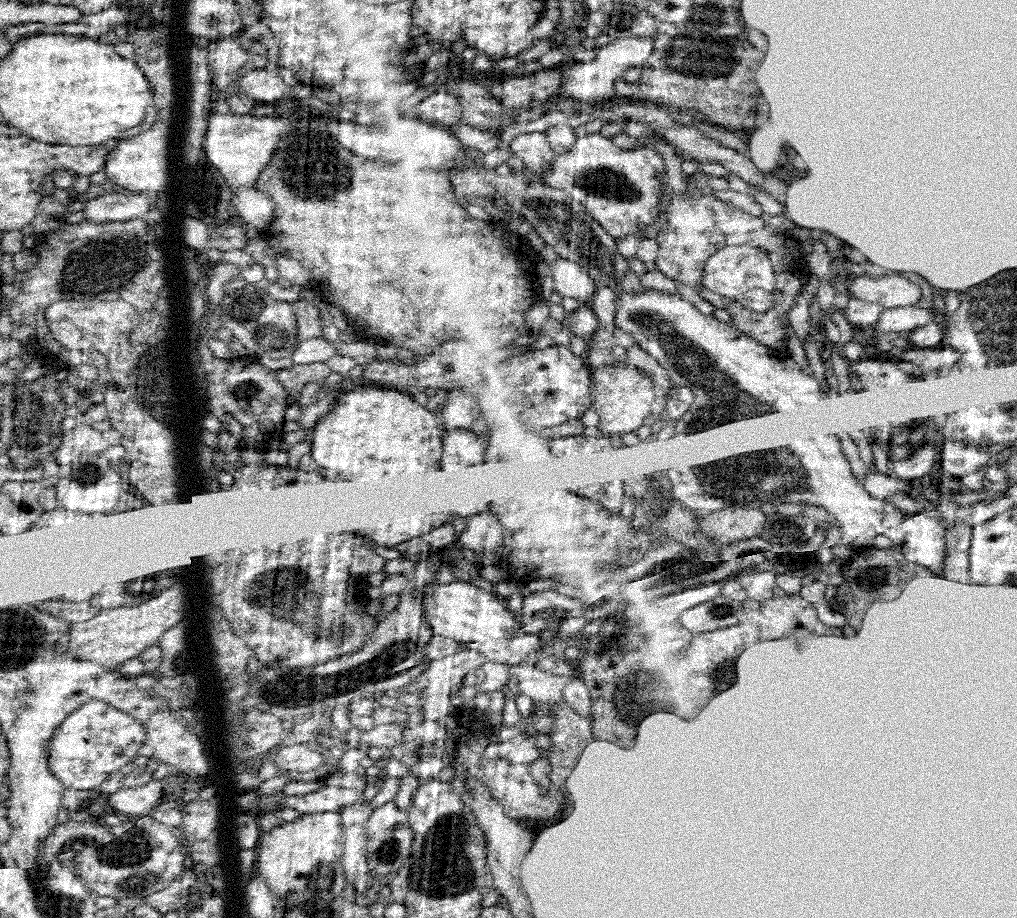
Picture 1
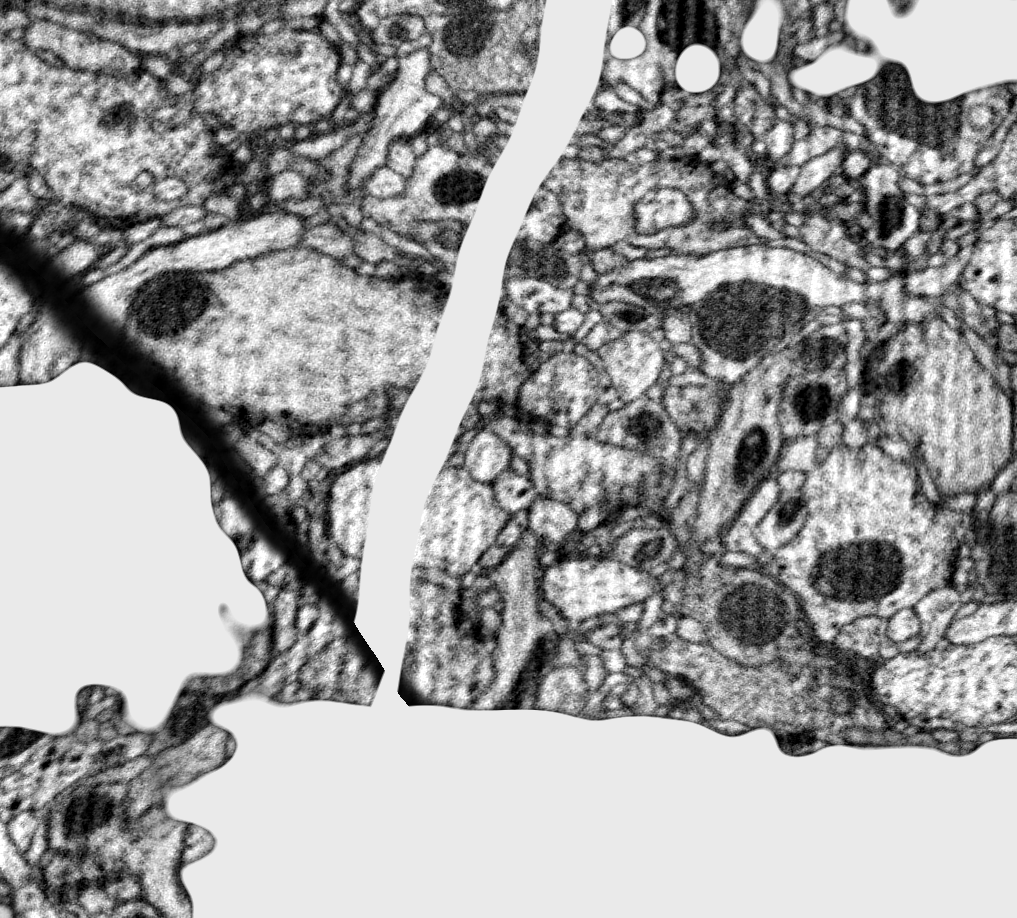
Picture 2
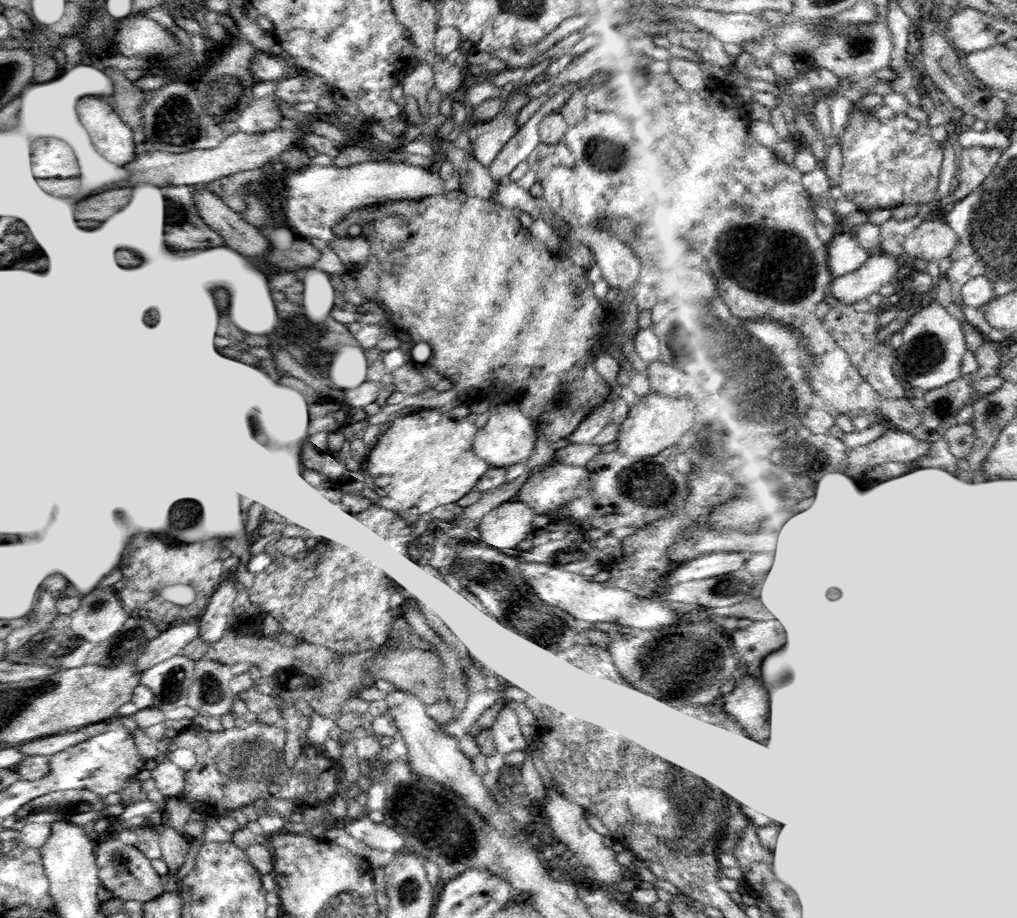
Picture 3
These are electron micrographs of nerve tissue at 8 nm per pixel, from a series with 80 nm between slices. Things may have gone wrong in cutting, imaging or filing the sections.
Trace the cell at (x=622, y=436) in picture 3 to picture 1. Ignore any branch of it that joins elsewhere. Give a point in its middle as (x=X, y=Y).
(x=622, y=393)

